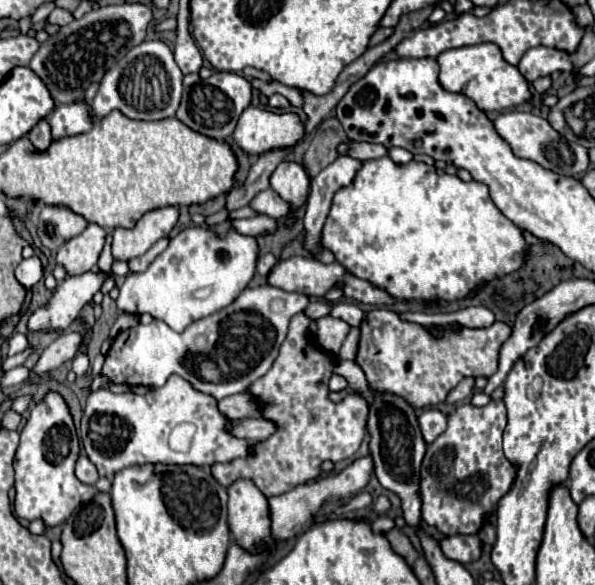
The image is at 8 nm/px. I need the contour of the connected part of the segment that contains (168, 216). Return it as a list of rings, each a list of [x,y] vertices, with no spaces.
[[[164,206],[146,212],[134,228],[116,228],[112,242],[112,256],[116,260],[130,260],[142,256],[156,240],[170,236],[170,230],[178,222],[180,208]]]

